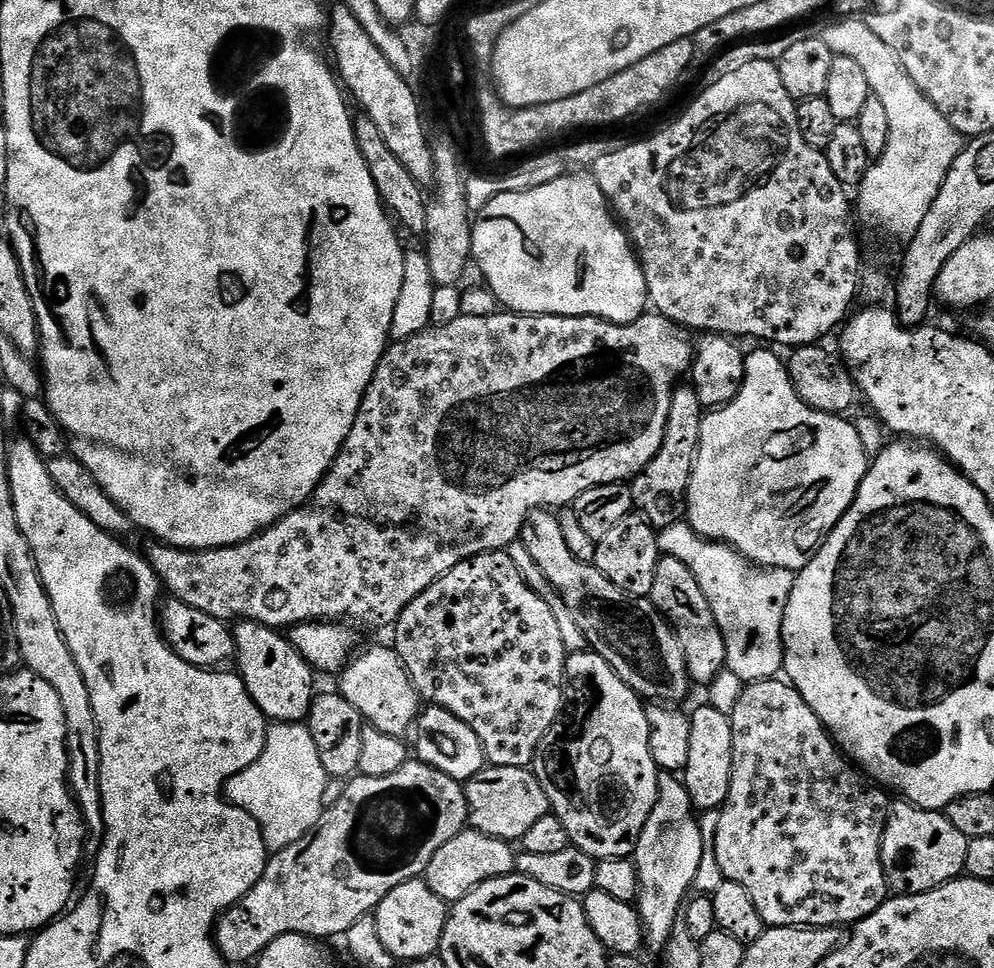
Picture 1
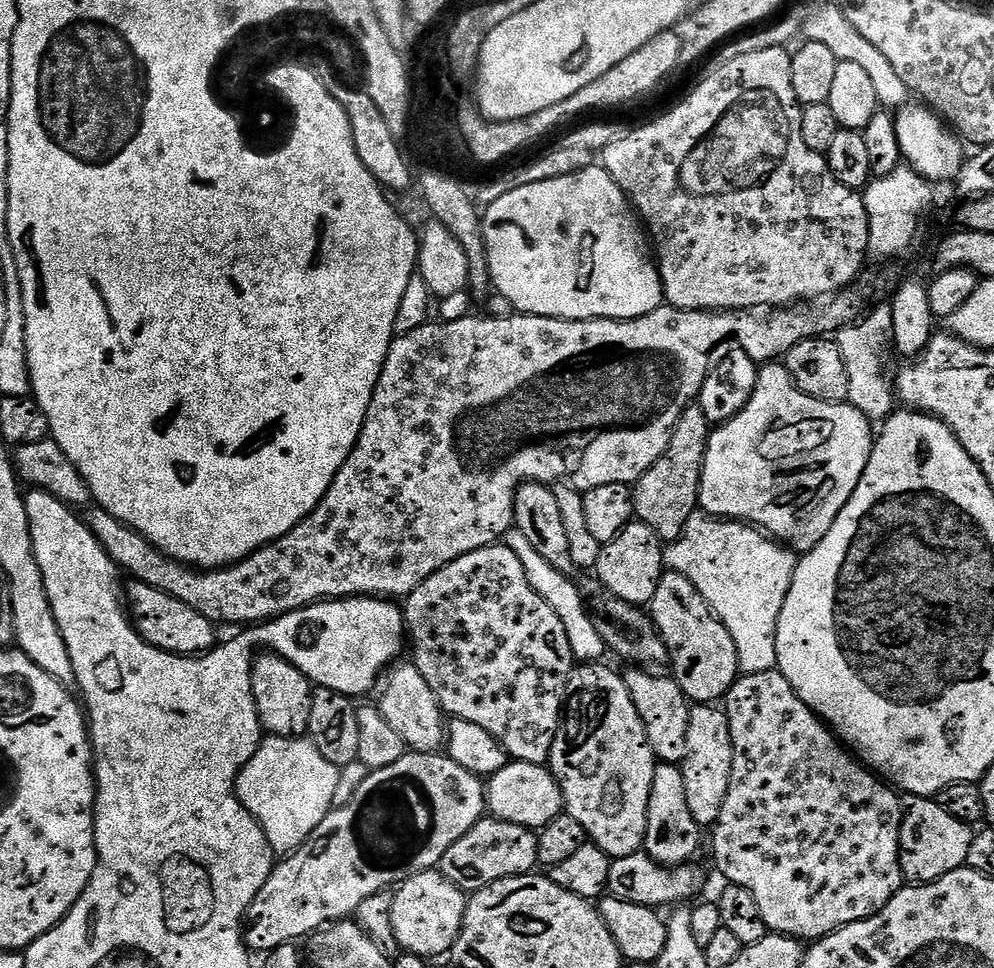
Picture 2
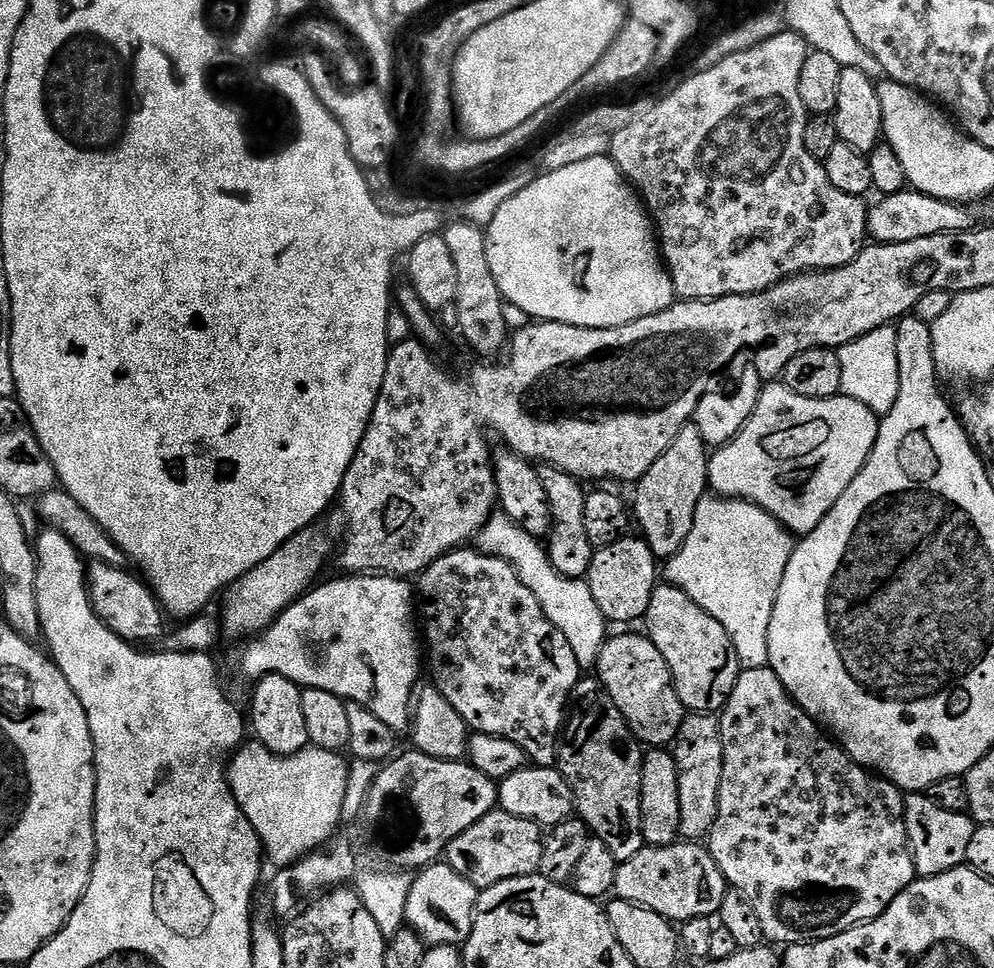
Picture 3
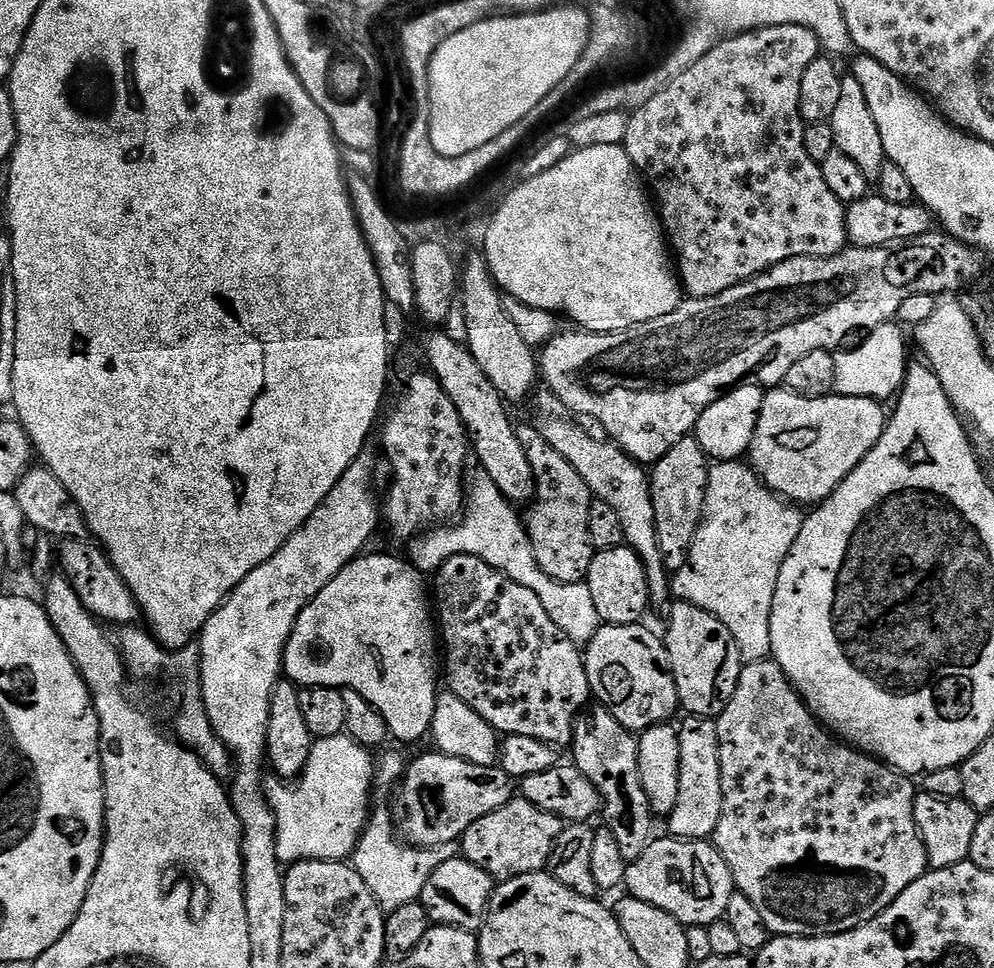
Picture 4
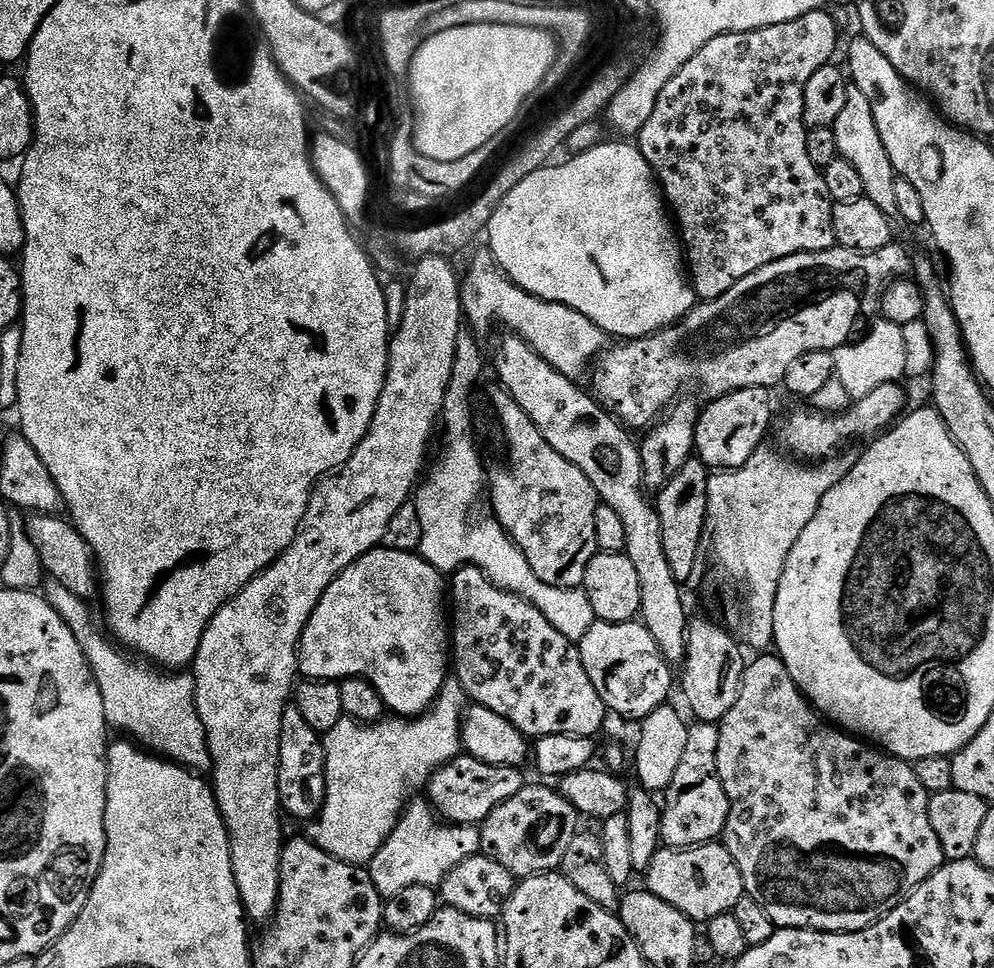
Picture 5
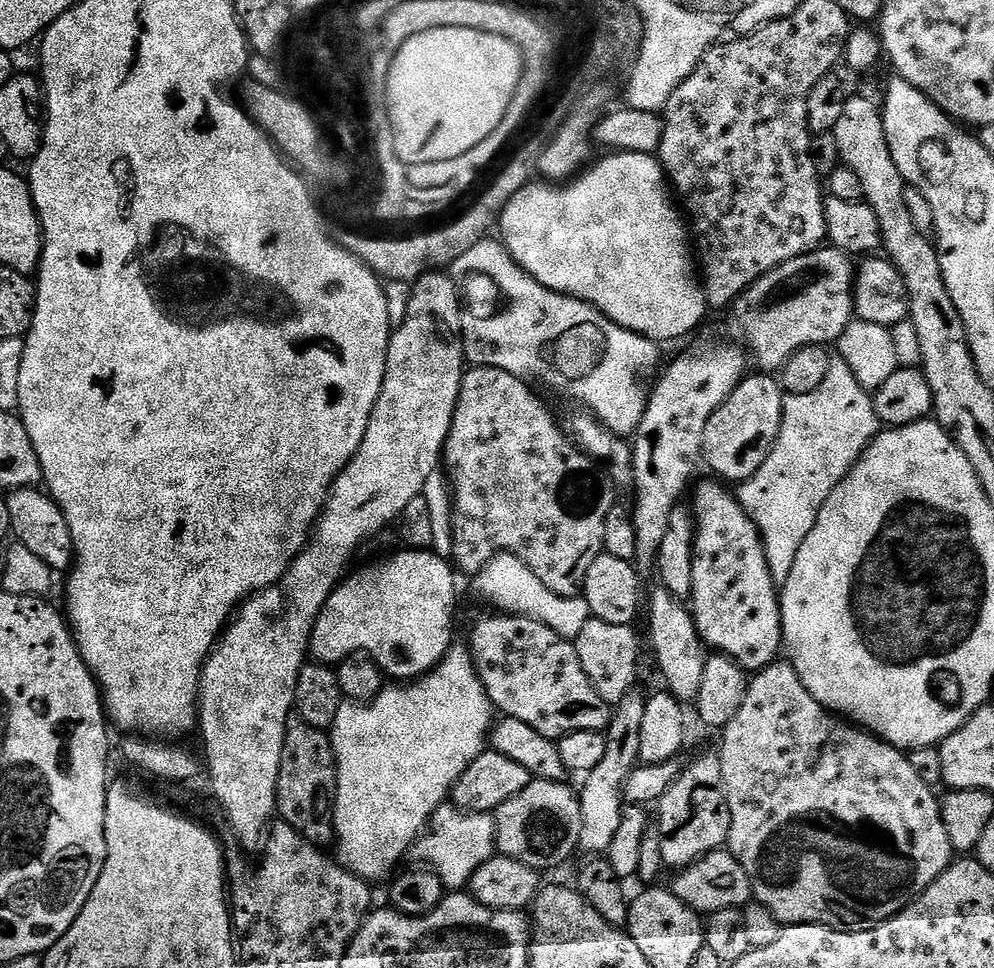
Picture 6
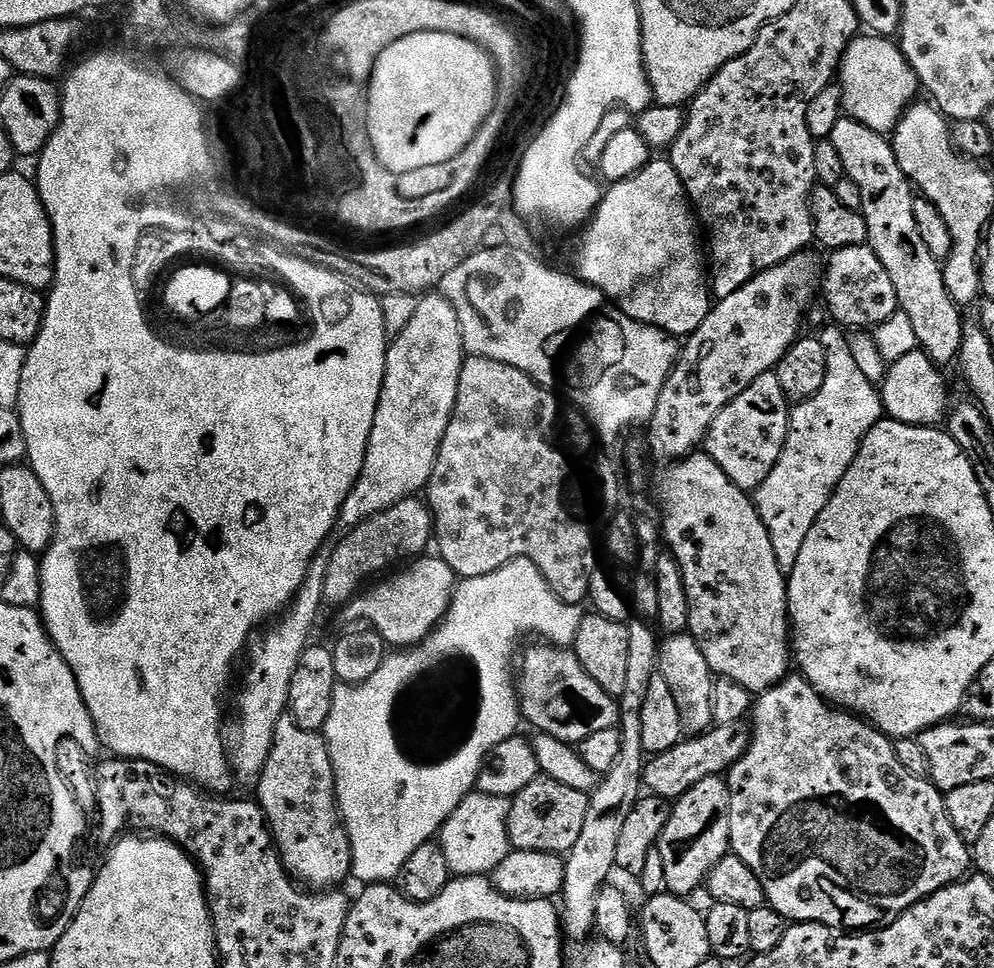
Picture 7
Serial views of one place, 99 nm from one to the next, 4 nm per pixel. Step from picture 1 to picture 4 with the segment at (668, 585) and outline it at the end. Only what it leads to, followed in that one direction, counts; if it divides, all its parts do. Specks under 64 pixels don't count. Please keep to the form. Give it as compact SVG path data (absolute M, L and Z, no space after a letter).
M674 604L668 616L666 643L674 682L678 686L680 708L686 710L688 716L718 717L722 710L726 710L730 698L734 698L734 690L738 686L742 667L740 647L734 634L730 634L714 614L693 604Z

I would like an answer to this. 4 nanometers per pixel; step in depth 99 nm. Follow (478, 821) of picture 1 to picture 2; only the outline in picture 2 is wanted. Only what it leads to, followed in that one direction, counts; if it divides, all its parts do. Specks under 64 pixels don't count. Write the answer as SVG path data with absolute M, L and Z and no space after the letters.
M512 760L502 770L487 777L486 808L497 820L539 830L565 811L566 801L562 798L558 782L545 765Z

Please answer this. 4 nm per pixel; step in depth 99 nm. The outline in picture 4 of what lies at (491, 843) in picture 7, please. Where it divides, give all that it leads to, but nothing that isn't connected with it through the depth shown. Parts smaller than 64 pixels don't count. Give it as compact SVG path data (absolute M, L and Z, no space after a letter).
M373 807L368 824L364 827L364 833L360 835L360 841L350 860L358 874L362 874L366 886L370 886L370 892L374 894L380 907L385 913L390 913L398 910L398 906L417 903L426 882L430 882L430 874L434 874L434 870L442 866L442 862L457 859L457 856L458 848L455 843L440 844L436 848L418 848L411 842L405 842L398 835L394 816L392 820L386 809Z

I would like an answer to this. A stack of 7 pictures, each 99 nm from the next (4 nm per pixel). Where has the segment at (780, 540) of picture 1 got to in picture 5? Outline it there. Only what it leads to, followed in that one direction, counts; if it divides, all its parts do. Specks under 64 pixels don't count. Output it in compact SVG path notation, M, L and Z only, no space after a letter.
M899 383L878 386L878 390L870 390L870 394L859 397L851 405L850 410L837 416L825 414L820 410L794 413L780 432L780 440L785 444L783 447L789 453L797 452L792 454L799 457L801 461L823 462L833 455L832 447L842 443L843 440L856 440L859 436L872 438L883 433L889 426L895 425L898 417L905 411L904 392L900 387Z

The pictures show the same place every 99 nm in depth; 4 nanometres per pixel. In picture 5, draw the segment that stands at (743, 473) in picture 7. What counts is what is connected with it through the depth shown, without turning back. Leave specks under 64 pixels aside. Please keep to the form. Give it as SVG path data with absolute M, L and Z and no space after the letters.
M747 388L731 392L729 396L713 399L708 409L699 413L696 421L696 447L695 455L703 464L712 470L727 470L741 468L752 455L765 443L764 435L772 424L772 396L773 393L766 388Z

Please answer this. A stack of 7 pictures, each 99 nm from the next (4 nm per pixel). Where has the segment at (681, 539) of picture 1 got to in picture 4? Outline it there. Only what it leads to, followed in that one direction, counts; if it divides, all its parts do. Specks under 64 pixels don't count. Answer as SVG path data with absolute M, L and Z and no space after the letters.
M740 460L713 463L708 469L708 497L704 503L704 517L700 520L688 561L682 570L671 577L672 596L717 616L726 630L734 634L741 657L749 664L769 659L772 655L772 603L784 559L791 554L806 519L805 513L799 511L803 512L795 503L773 492L751 463Z

